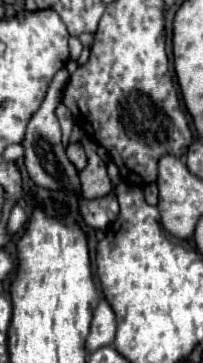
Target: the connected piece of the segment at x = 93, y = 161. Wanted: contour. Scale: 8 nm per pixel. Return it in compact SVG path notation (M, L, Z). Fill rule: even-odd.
M88 150L88 162L86 162L86 168L80 172L80 182L82 182L84 198L100 198L110 194L112 184L106 174L106 164L96 154L96 150Z

